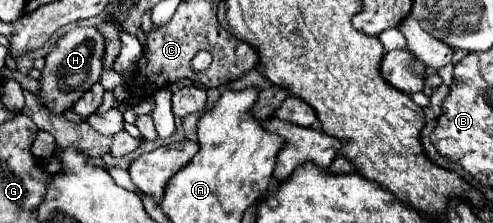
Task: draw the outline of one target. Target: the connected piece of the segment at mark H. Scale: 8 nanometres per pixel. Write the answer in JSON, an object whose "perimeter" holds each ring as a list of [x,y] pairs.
{"perimeter":[[[74,28],[68,34],[64,34],[56,42],[56,46],[48,52],[46,66],[38,82],[40,86],[38,98],[52,114],[62,114],[64,110],[70,110],[82,98],[82,94],[98,82],[104,70],[102,50],[104,50],[104,38],[98,34],[96,28]]]}

